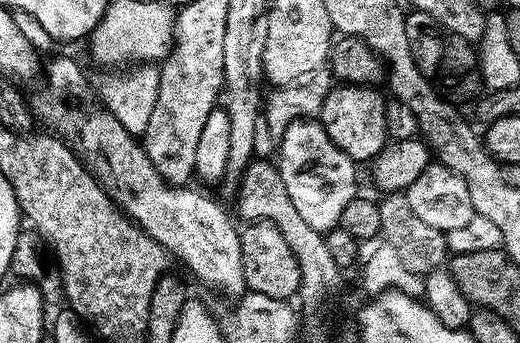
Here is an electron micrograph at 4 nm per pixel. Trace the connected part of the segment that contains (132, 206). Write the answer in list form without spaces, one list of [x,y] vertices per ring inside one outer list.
[[[55,58],[51,63],[46,63],[47,86],[36,92],[35,98],[30,99],[31,109],[40,123],[44,122],[46,129],[51,132],[58,131],[64,139],[69,140],[80,159],[88,170],[93,173],[95,180],[106,190],[112,202],[121,207],[123,214],[134,222],[145,234],[152,237],[157,244],[164,247],[167,253],[179,257],[201,281],[207,286],[216,286],[227,294],[239,296],[247,290],[245,272],[241,264],[240,231],[235,230],[233,223],[227,219],[227,214],[207,194],[199,190],[191,190],[190,185],[170,186],[164,178],[153,168],[149,156],[143,150],[140,139],[124,128],[112,114],[102,109],[91,110],[86,114],[83,110],[71,110],[63,98],[79,98],[83,94],[83,70],[71,58]]]

